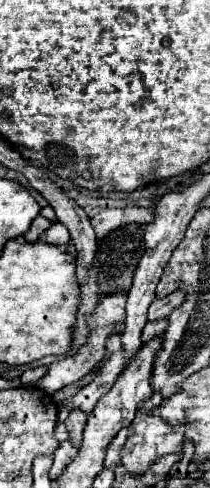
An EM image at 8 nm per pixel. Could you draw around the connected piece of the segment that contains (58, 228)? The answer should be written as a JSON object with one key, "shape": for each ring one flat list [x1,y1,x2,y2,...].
{"shape":[[53,223,41,237,39,241,49,243,49,245,67,245,69,243,69,231,63,223]]}

